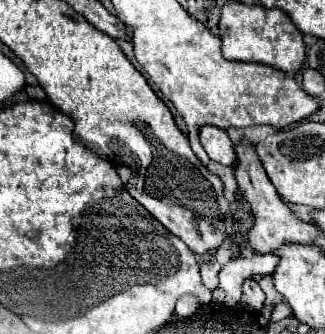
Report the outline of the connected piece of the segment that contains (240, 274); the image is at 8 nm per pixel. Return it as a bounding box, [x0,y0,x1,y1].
[219,254,279,304]

